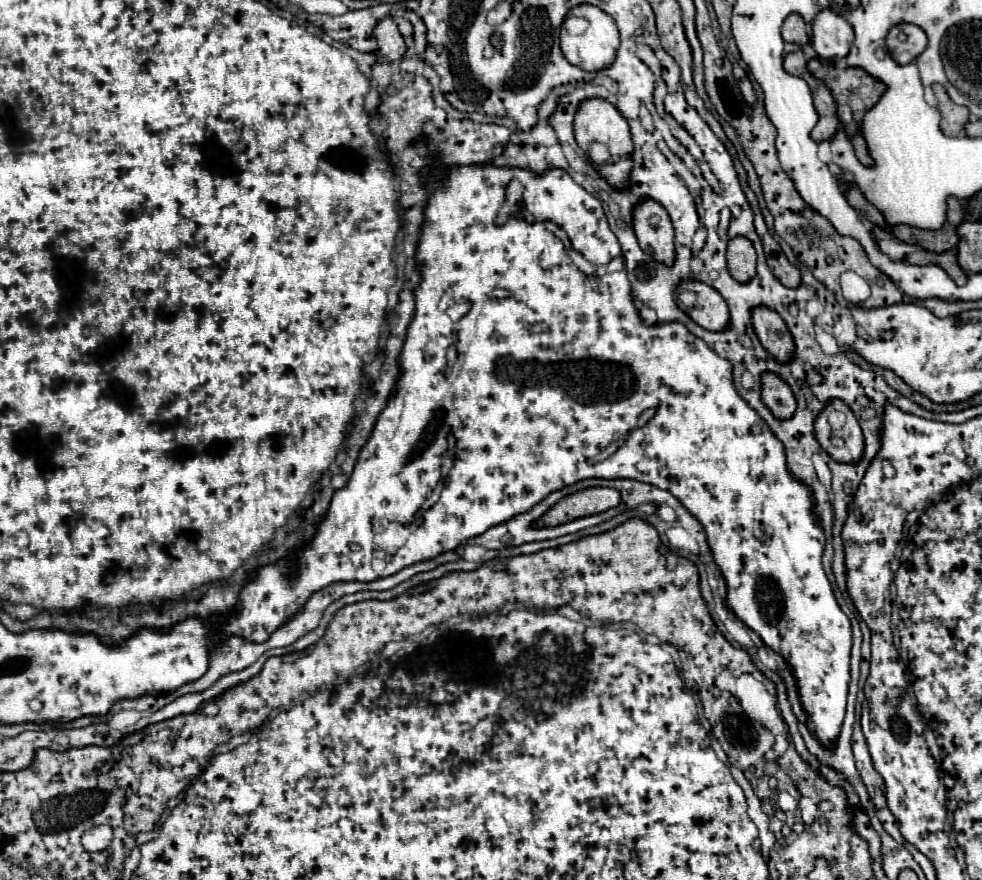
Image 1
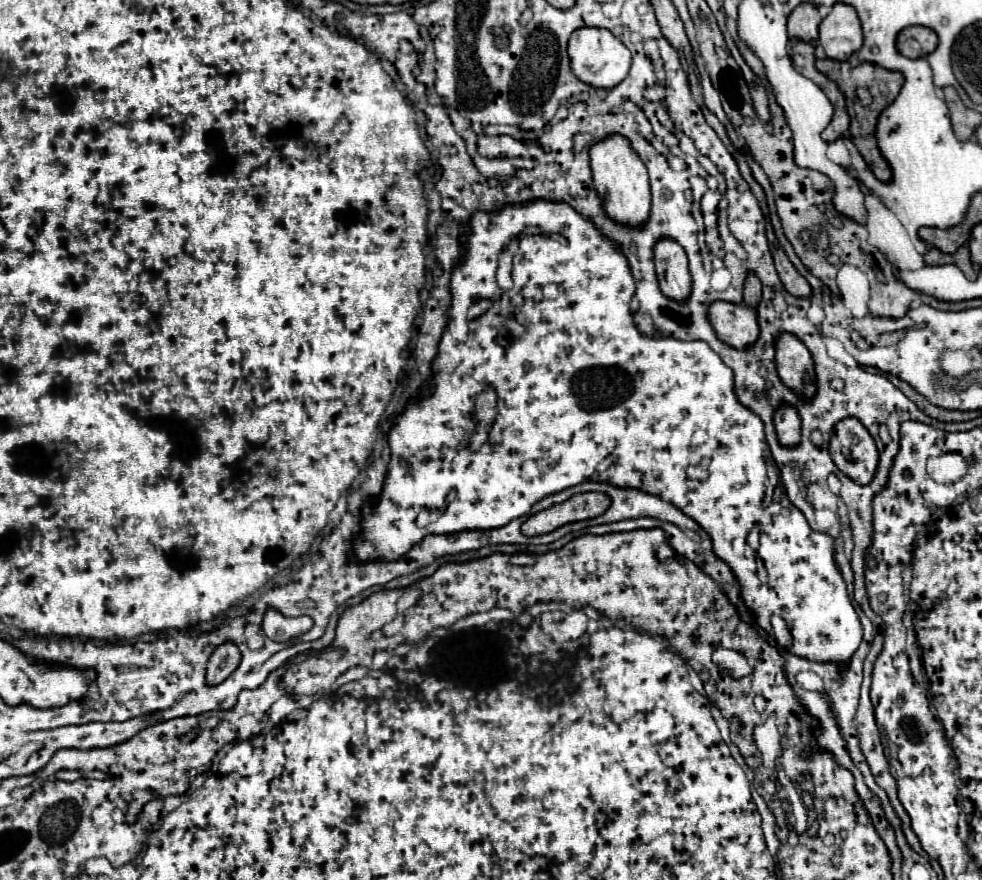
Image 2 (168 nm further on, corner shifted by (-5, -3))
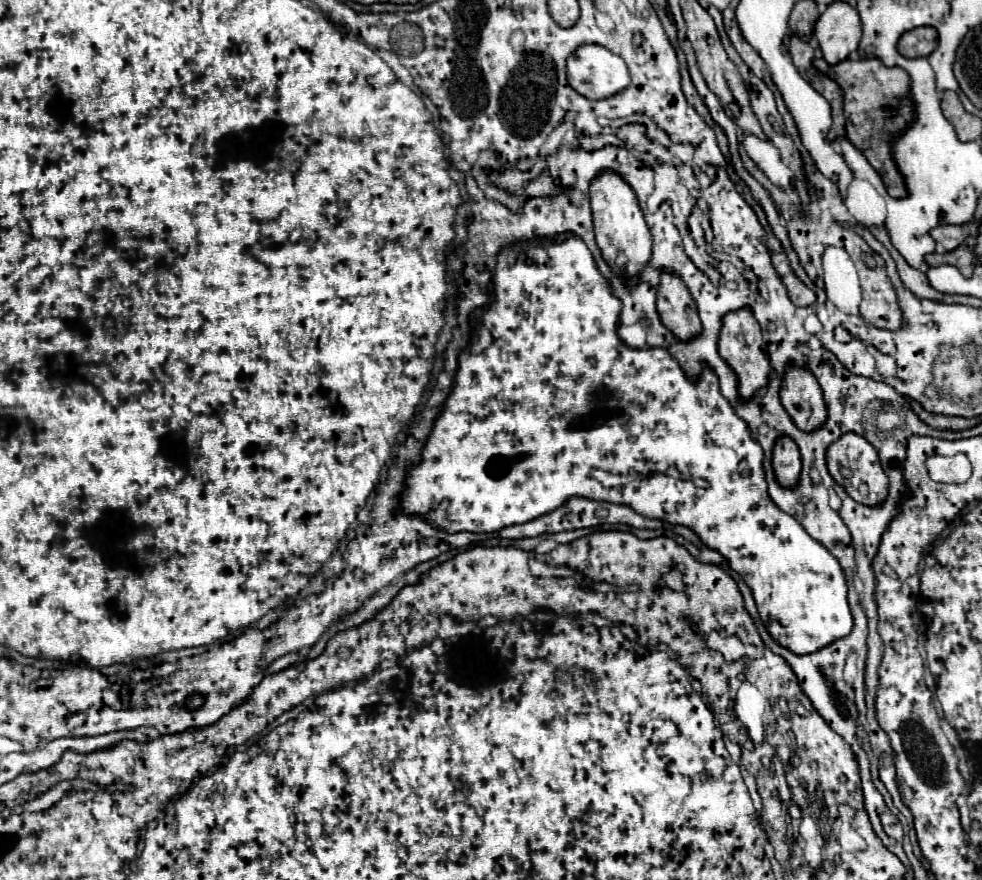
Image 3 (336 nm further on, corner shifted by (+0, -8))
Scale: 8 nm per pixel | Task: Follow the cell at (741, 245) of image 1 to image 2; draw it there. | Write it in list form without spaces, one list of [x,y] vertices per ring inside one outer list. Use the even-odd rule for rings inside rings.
[[[749,273],[744,284],[744,303],[734,305],[716,301],[710,305],[710,321],[718,339],[734,349],[748,349],[758,339],[756,307],[762,297],[762,285],[754,273]]]

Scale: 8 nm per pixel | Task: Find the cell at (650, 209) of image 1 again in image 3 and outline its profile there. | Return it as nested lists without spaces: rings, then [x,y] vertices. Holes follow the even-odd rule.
[[[659,270],[657,310],[659,310],[661,322],[679,340],[689,340],[701,332],[697,306],[689,294],[685,282],[673,272]]]

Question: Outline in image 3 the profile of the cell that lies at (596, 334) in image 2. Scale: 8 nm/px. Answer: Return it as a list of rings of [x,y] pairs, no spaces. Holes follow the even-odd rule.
[[[569,234],[565,240],[545,240],[547,246],[553,248],[555,244],[555,254],[549,254],[547,264],[535,264],[531,258],[529,260],[517,260],[516,265],[505,266],[505,252],[497,256],[495,270],[491,274],[491,284],[495,290],[489,292],[489,304],[481,306],[487,308],[482,314],[483,326],[487,327],[493,337],[491,348],[487,348],[483,354],[471,354],[469,348],[463,348],[459,354],[459,368],[455,372],[451,392],[435,418],[433,430],[425,440],[425,446],[421,450],[421,460],[413,466],[407,468],[405,474],[405,484],[403,492],[399,496],[399,506],[395,512],[403,512],[409,516],[415,514],[427,514],[429,510],[437,508],[439,502],[449,500],[447,506],[447,520],[449,526],[445,532],[497,532],[505,526],[513,524],[523,524],[529,522],[537,516],[543,516],[555,508],[559,508],[567,498],[571,496],[585,496],[591,500],[605,500],[613,504],[625,504],[637,510],[639,514],[645,514],[649,518],[659,518],[671,524],[683,524],[691,528],[705,546],[711,550],[717,550],[729,566],[745,580],[745,584],[751,588],[751,594],[755,598],[757,610],[761,618],[771,622],[775,628],[775,640],[779,646],[795,652],[795,654],[811,654],[817,652],[829,644],[833,644],[839,638],[845,638],[853,630],[853,616],[849,612],[847,604],[847,584],[845,584],[845,574],[837,562],[837,558],[817,540],[813,540],[801,524],[779,510],[775,502],[767,494],[767,480],[763,472],[763,450],[759,442],[751,436],[751,430],[745,420],[741,420],[729,402],[719,392],[717,386],[717,374],[705,366],[699,374],[697,380],[689,380],[689,376],[683,372],[683,368],[677,364],[677,360],[671,356],[669,350],[665,348],[629,348],[621,338],[617,338],[617,324],[619,324],[619,312],[621,312],[621,300],[611,292],[611,282],[599,272],[591,250],[587,244],[575,236]],[[689,478],[703,478],[709,482],[709,488],[697,488]]]

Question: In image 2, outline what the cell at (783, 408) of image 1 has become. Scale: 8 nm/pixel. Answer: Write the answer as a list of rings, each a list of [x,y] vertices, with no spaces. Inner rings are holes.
[[[782,405],[774,413],[774,425],[782,447],[796,447],[800,443],[800,417],[794,407]]]

